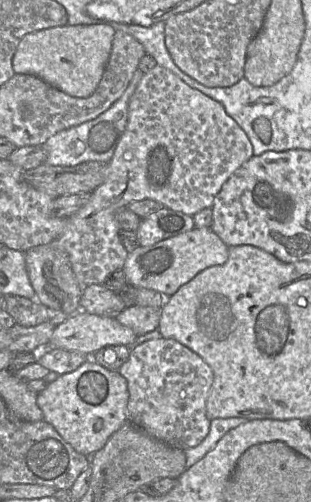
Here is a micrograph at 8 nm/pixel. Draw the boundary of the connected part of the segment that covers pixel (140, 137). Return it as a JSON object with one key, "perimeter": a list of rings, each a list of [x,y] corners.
{"perimeter":[[[157,64],[153,69],[143,75],[129,101],[127,126],[116,147],[114,155],[108,164],[107,175],[104,182],[90,194],[90,199],[79,211],[68,217],[67,226],[63,233],[49,244],[64,251],[68,255],[72,270],[78,282],[83,287],[93,284],[103,284],[111,273],[123,268],[129,255],[129,252],[125,249],[120,240],[121,229],[116,220],[116,214],[119,211],[128,209],[127,207],[133,202],[151,199],[163,204],[165,208],[170,210],[194,216],[199,211],[213,206],[215,196],[219,193],[223,184],[234,171],[253,156],[253,147],[246,133],[239,127],[235,120],[226,113],[220,102],[213,100],[200,91],[190,87],[173,72]]]}

